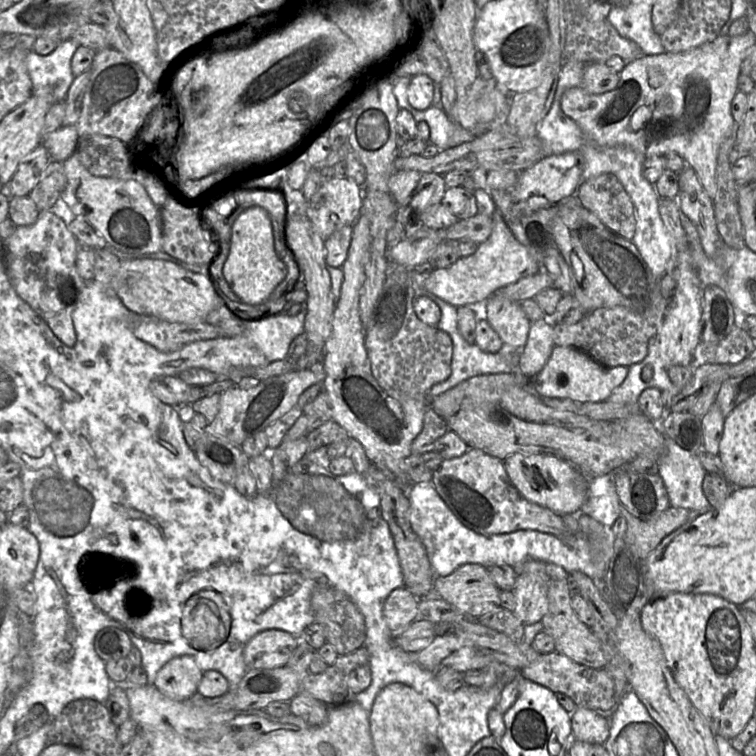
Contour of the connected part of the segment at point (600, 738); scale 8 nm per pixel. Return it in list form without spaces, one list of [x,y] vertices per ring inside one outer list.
[[[582,707],[571,713],[572,740],[603,744],[610,732],[610,720]]]

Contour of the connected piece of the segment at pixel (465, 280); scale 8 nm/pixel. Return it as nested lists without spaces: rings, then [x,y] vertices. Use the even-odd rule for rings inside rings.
[[[495,210],[491,217],[492,233],[487,240],[478,244],[473,254],[460,257],[448,267],[434,269],[428,275],[411,270],[411,279],[419,292],[427,291],[456,308],[471,307],[485,302],[500,288],[534,275],[542,269],[542,265],[512,234],[500,212]]]

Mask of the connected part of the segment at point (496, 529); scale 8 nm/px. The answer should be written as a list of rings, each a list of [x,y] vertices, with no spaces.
[[[479,449],[444,460],[433,474],[432,485],[457,519],[477,534],[536,530],[560,536],[567,532],[560,514],[525,499],[510,482],[503,461]]]

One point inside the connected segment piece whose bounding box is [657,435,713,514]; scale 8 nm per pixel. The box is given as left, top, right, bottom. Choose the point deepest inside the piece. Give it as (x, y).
(681, 471)

